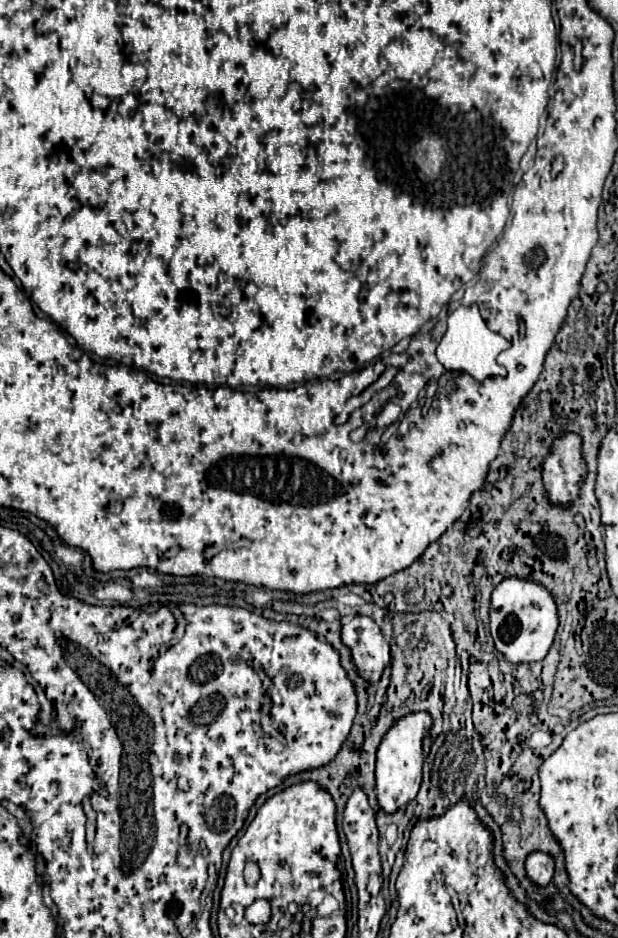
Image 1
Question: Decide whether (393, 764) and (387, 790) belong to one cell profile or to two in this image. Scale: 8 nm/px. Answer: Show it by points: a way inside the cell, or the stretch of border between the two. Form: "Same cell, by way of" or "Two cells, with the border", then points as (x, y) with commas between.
Same cell, by way of (397, 779)

